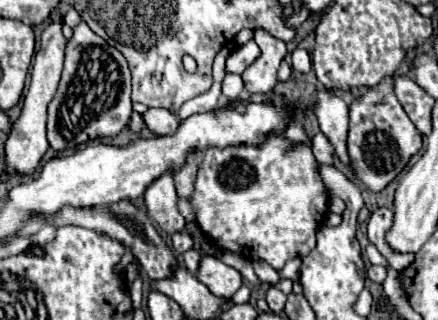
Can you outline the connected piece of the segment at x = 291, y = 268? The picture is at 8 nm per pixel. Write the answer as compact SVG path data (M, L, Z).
M292 258L290 262L286 262L286 266L282 270L278 270L278 276L296 282L298 280L298 268L300 268L300 260L298 258Z

